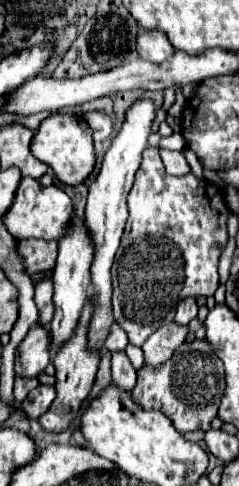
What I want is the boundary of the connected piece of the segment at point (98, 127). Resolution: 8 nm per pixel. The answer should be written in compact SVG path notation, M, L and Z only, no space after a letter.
M88 111L82 117L90 125L90 129L94 133L94 141L104 141L104 139L108 139L112 135L114 125L112 125L112 119L106 113L102 113L102 111Z

